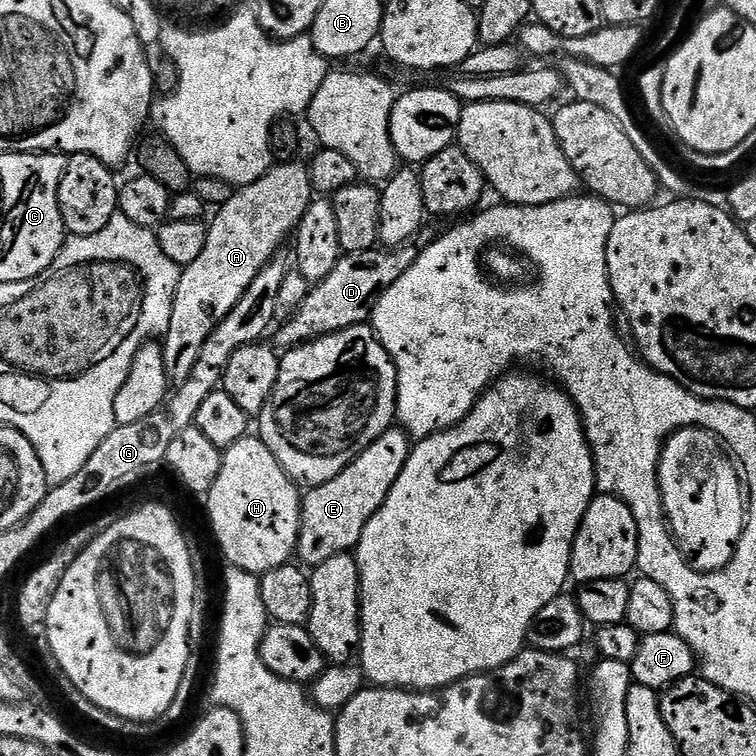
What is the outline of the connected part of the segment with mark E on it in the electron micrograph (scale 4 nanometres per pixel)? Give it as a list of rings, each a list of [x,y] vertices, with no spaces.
[[[390,427],[374,442],[370,442],[370,446],[366,446],[366,450],[362,450],[362,454],[358,454],[358,458],[354,458],[354,462],[350,462],[350,466],[346,466],[342,474],[338,474],[338,478],[330,478],[330,482],[322,482],[322,486],[309,488],[303,493],[300,533],[296,543],[296,556],[301,565],[315,566],[326,562],[326,558],[334,558],[334,554],[352,552],[355,549],[356,543],[362,538],[362,530],[366,530],[366,522],[374,518],[382,502],[386,502],[386,494],[390,494],[394,482],[398,482],[398,474],[402,474],[402,466],[406,466],[413,447],[413,441],[403,428]]]

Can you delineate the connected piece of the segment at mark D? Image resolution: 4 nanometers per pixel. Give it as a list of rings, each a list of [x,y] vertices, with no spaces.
[[[409,242],[391,250],[375,247],[368,252],[341,255],[338,266],[334,266],[331,274],[313,287],[300,309],[275,329],[275,347],[280,350],[296,348],[299,344],[309,344],[320,336],[329,336],[338,330],[365,323],[382,294],[386,294],[386,290],[390,290],[390,286],[394,286],[394,282],[398,282],[398,278],[402,278],[402,274],[406,274],[410,266],[414,266],[421,253],[421,249],[414,245],[415,243]]]

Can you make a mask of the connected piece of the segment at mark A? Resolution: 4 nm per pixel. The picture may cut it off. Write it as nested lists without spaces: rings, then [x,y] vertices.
[[[276,162],[264,176],[256,176],[253,184],[245,188],[237,187],[232,197],[224,205],[217,207],[216,217],[208,224],[206,246],[202,246],[202,254],[194,258],[194,262],[183,265],[178,290],[174,294],[174,310],[170,310],[170,326],[162,337],[166,374],[173,385],[179,386],[190,378],[194,366],[198,366],[198,354],[202,354],[202,346],[216,327],[234,310],[238,298],[246,294],[246,286],[258,278],[258,274],[281,251],[284,239],[291,237],[296,227],[302,222],[302,214],[310,207],[314,199],[307,163]]]

